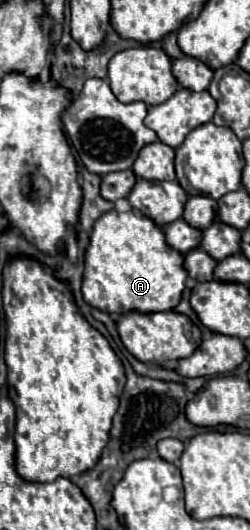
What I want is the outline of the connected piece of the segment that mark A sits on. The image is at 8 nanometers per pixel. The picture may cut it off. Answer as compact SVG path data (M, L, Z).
M108 211L94 223L90 245L86 249L86 267L82 283L84 301L90 303L92 307L98 307L100 311L106 311L110 315L124 315L128 311L138 313L172 311L180 303L182 291L186 289L186 279L188 271L184 267L184 255L168 245L164 231L146 215L138 211L130 213Z

